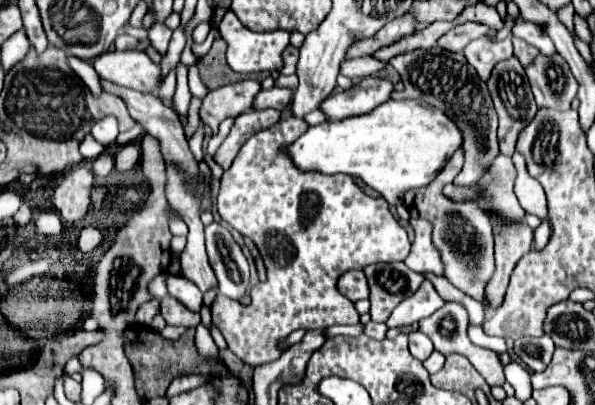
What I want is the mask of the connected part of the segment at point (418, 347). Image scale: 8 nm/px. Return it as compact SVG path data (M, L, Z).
M413 331L413 333L409 333L409 351L411 351L411 355L415 359L425 361L431 355L431 351L433 351L433 343L431 343L431 339L425 333Z

